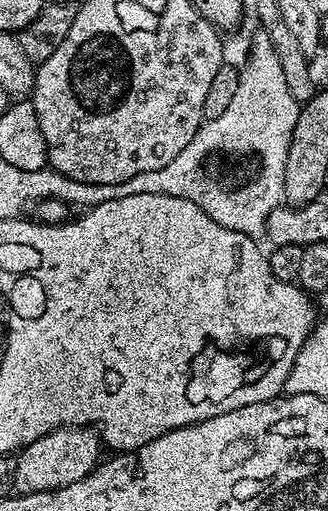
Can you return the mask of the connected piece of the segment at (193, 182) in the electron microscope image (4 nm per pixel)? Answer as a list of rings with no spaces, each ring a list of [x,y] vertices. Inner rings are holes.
[[[261,28],[251,38],[249,56],[237,77],[235,92],[227,109],[217,118],[205,120],[195,138],[183,146],[183,151],[163,170],[155,174],[155,191],[159,195],[173,195],[184,198],[199,206],[207,217],[213,219],[219,226],[226,227],[225,216],[241,216],[241,208],[249,208],[253,216],[265,208],[270,215],[278,208],[281,197],[281,177],[271,174],[268,180],[261,180],[267,171],[264,168],[264,154],[261,151],[261,132],[292,132],[301,104],[292,96],[283,75],[281,62],[276,54],[269,36]],[[218,152],[221,156],[238,156],[242,160],[241,168],[245,172],[252,170],[250,176],[245,176],[241,184],[216,184],[209,177],[205,167],[209,159]],[[265,184],[265,188],[261,188]]]

